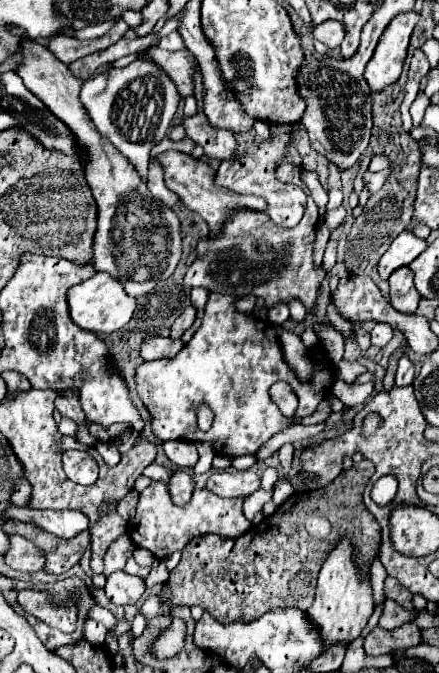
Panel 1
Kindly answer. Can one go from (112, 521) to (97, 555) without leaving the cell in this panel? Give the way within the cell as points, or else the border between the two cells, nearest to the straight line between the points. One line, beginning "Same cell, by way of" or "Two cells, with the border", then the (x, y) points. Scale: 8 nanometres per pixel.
Same cell, by way of (112, 534)

